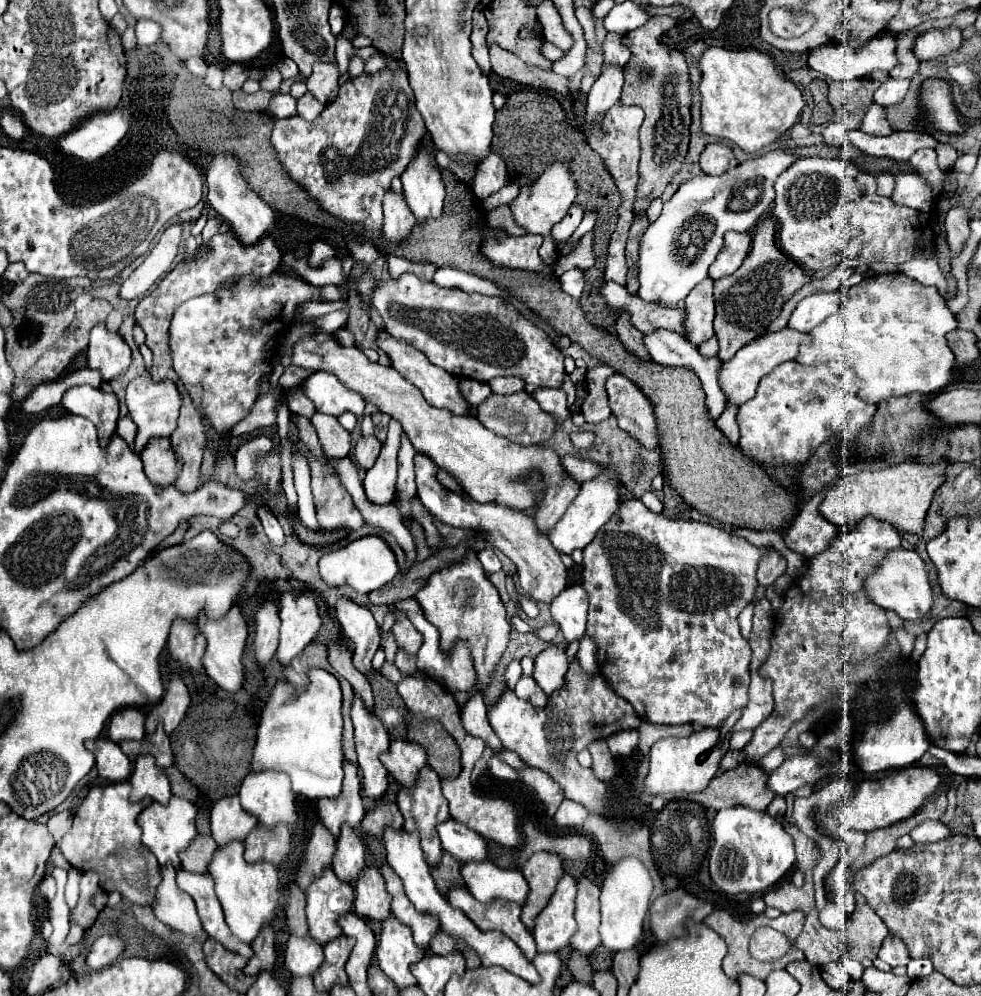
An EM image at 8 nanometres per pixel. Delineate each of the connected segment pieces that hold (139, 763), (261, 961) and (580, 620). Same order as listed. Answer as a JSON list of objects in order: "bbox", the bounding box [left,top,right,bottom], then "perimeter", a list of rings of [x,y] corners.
[{"bbox":[129,756,173,806],"perimeter":[[[139,756],[135,760],[135,770],[129,778],[131,782],[131,798],[133,802],[141,802],[143,798],[151,798],[163,806],[169,804],[173,792],[163,768],[155,764],[153,756]]]},{"bbox":[247,926,275,976],"perimeter":[[[265,926],[261,934],[253,940],[253,960],[247,962],[247,976],[257,976],[259,972],[273,974],[275,968],[275,942],[273,942],[273,930],[271,926]]]},{"bbox":[551,586,587,642],"perimeter":[[[581,586],[565,588],[551,602],[551,616],[567,642],[581,642],[587,620],[587,598]]]}]

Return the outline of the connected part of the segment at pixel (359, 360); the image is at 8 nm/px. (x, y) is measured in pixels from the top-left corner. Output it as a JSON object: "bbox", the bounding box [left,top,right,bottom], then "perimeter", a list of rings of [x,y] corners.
{"bbox":[291,332,563,510],"perimeter":[[[317,332],[313,336],[297,340],[291,348],[291,366],[331,372],[347,388],[361,394],[363,400],[375,404],[381,412],[399,420],[405,434],[409,434],[415,450],[429,454],[439,468],[447,470],[459,482],[459,486],[479,502],[495,500],[513,508],[529,510],[535,508],[533,494],[525,490],[525,486],[515,482],[517,476],[529,470],[541,470],[547,486],[557,484],[563,476],[563,466],[551,448],[521,446],[509,442],[507,438],[487,430],[479,420],[471,416],[453,416],[447,414],[447,410],[429,406],[421,392],[413,388],[413,384],[405,382],[405,378],[401,378],[397,370],[381,366],[377,362],[369,362],[359,348],[339,344],[333,332]]]}

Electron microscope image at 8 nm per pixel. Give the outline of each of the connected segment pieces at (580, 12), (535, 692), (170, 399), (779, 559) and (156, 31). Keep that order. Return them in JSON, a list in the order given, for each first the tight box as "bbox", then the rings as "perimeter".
[{"bbox":[575,7,603,53],"perimeter":[[[578,7],[575,10],[575,14],[579,23],[584,30],[584,37],[589,48],[593,48],[595,52],[603,53],[601,48],[597,47],[595,40],[595,25],[593,23],[593,15],[591,10],[586,7]]]},{"bbox":[515,676,549,708],"perimeter":[[[521,676],[521,678],[519,678],[519,682],[517,682],[517,686],[515,686],[515,694],[517,694],[519,698],[531,702],[531,704],[537,706],[537,708],[545,708],[547,702],[549,702],[547,694],[545,694],[545,692],[537,686],[537,682],[535,682],[533,678],[529,678],[529,676]]]},{"bbox":[125,344,181,454],"perimeter":[[[145,344],[140,345],[139,350],[145,362],[146,372],[143,376],[135,378],[133,382],[129,382],[127,396],[125,396],[129,416],[137,424],[137,436],[133,442],[133,450],[137,454],[143,452],[143,448],[145,448],[145,444],[149,444],[149,440],[171,436],[171,432],[177,428],[177,416],[179,416],[179,406],[181,406],[181,394],[173,382],[161,382],[161,384],[151,382],[152,352]]]},{"bbox":[757,550,785,588],"perimeter":[[[773,550],[773,554],[769,554],[769,558],[763,558],[761,560],[761,566],[757,570],[757,582],[759,586],[767,588],[771,586],[779,576],[785,574],[785,558]]]},{"bbox":[135,20,161,46],"perimeter":[[[139,20],[137,26],[135,26],[137,46],[147,46],[147,44],[155,44],[155,42],[159,42],[159,34],[161,34],[161,28],[159,28],[155,22]]]}]

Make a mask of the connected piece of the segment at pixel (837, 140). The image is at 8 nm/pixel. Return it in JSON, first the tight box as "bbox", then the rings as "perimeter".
{"bbox":[823,122,849,146],"perimeter":[[[833,122],[829,124],[829,128],[823,130],[823,142],[829,146],[841,146],[845,142],[849,142],[849,130],[841,124],[841,122]]]}

